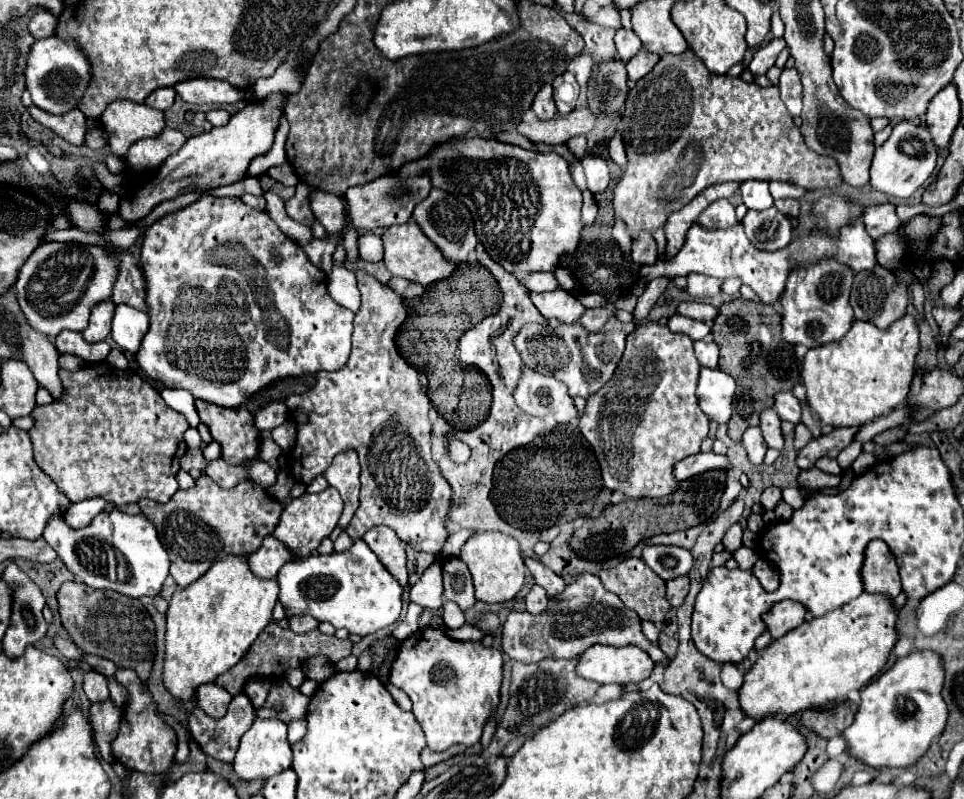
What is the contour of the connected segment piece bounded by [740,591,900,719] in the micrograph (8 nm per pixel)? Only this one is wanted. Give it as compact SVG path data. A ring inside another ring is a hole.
M864 591L830 615L814 617L810 623L788 631L758 651L758 659L740 689L740 707L748 717L764 719L778 711L792 715L846 701L852 691L860 691L888 663L898 641L898 615L900 609L888 595Z

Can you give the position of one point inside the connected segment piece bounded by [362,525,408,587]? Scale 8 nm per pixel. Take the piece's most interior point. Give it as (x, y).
(384, 542)

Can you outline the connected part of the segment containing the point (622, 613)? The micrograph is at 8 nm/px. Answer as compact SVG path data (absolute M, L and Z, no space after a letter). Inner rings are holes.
M578 573L566 589L550 597L544 613L530 615L528 611L512 611L504 623L502 631L502 651L522 663L538 663L542 659L576 659L590 645L636 645L644 649L654 663L664 661L666 655L660 647L652 645L642 633L642 619L620 603L618 595L612 595L596 575Z

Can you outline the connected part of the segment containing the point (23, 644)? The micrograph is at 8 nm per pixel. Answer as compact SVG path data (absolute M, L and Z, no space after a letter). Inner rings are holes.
M16 563L6 567L2 579L6 583L18 585L14 589L12 621L2 639L4 653L10 659L16 659L26 651L26 647L40 641L48 631L48 623L42 617L44 597L40 595L40 589L30 581L30 577L18 569Z

